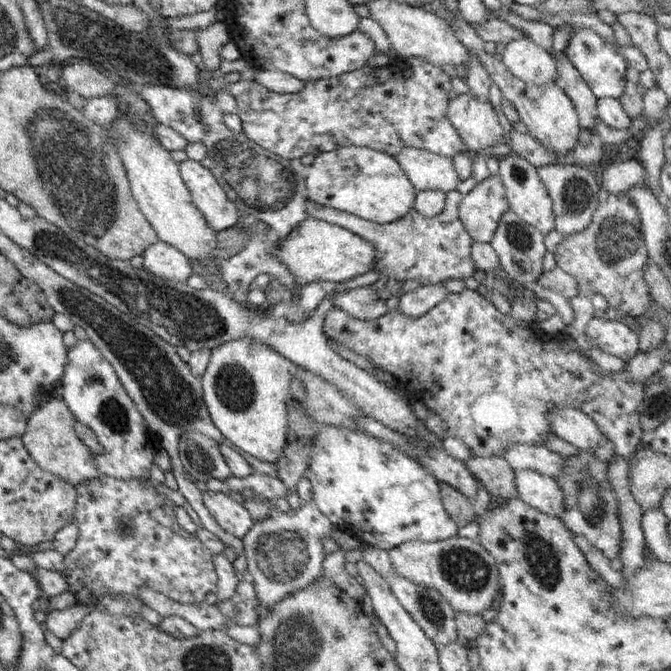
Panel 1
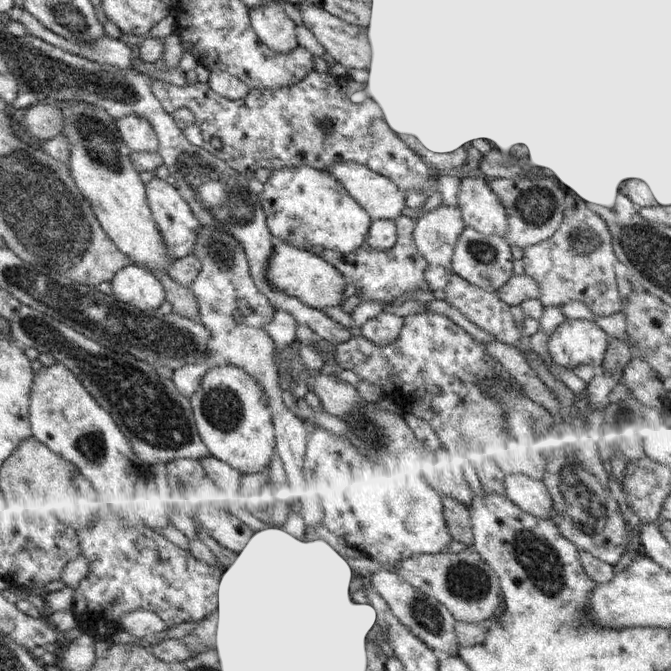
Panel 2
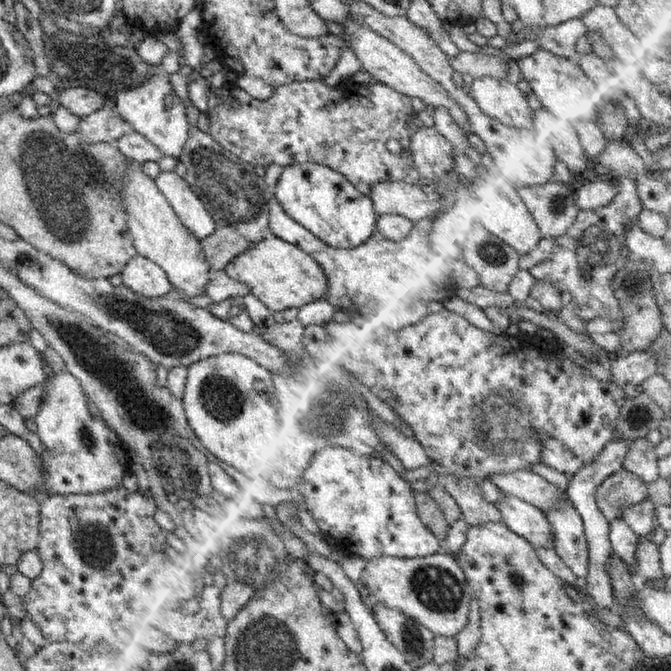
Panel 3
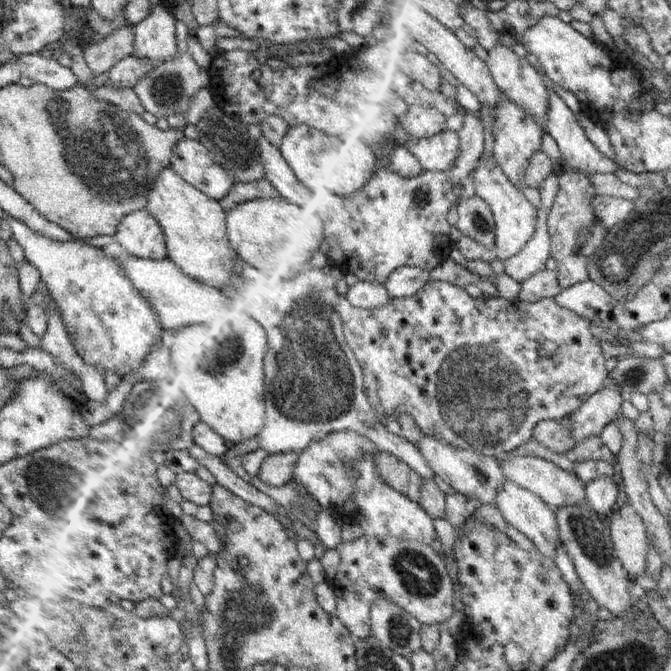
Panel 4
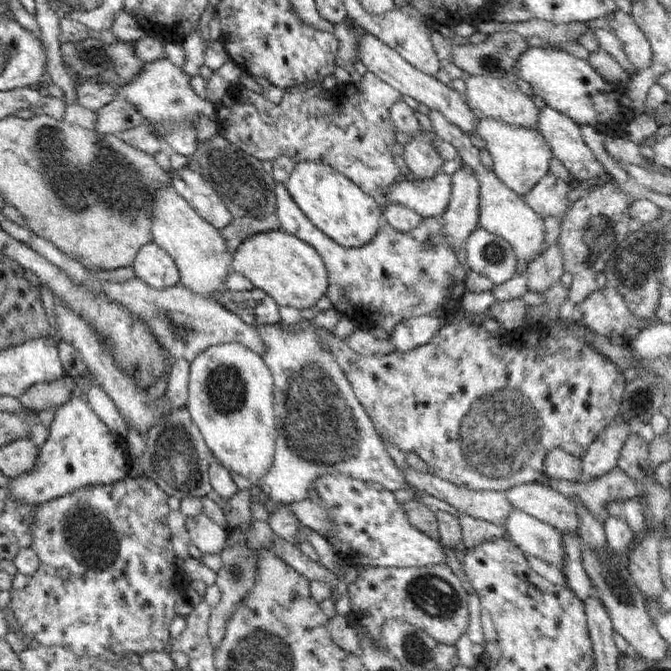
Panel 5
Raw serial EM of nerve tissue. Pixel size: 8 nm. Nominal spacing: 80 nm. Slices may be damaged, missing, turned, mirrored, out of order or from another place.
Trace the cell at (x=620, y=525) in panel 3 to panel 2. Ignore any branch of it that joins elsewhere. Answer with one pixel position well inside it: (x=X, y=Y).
(x=656, y=546)

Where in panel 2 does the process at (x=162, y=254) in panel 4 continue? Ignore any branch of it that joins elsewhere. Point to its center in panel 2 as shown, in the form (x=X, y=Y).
(x=134, y=285)

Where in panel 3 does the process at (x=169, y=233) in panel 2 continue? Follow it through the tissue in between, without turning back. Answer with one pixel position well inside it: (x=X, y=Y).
(x=190, y=210)

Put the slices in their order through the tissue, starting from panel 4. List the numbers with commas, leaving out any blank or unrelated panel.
4, 5, 3, 1, 2

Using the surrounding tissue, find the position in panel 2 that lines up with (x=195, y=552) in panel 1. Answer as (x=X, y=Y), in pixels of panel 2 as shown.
(x=198, y=575)

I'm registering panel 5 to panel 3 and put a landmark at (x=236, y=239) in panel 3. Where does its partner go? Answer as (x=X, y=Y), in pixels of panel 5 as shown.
(x=243, y=231)

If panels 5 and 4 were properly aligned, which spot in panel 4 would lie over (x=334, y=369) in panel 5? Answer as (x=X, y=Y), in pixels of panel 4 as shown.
(x=324, y=320)

